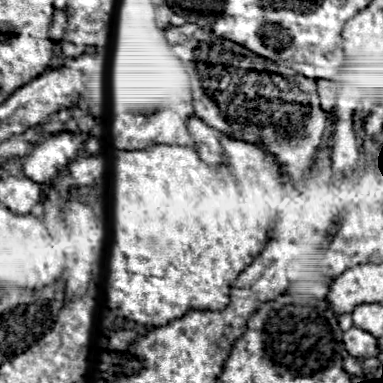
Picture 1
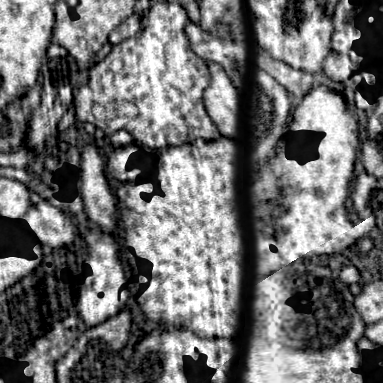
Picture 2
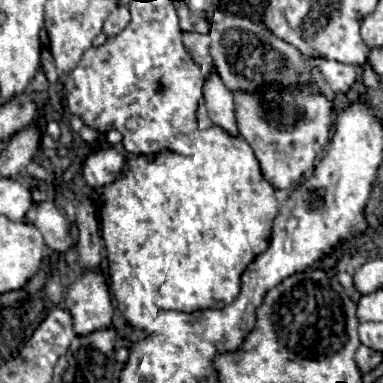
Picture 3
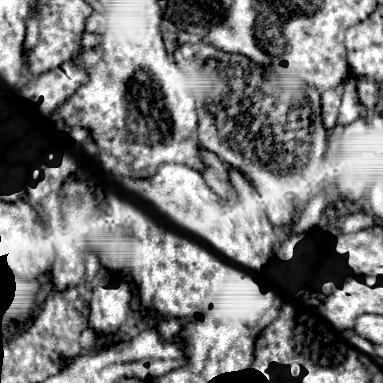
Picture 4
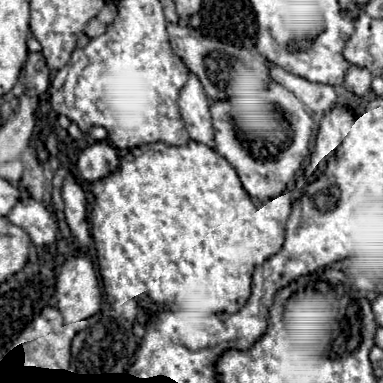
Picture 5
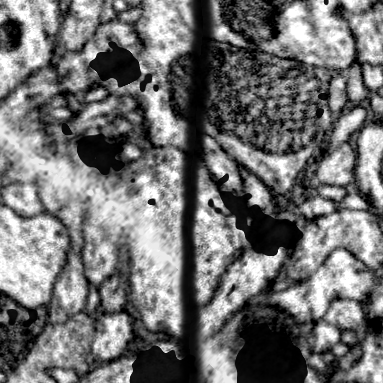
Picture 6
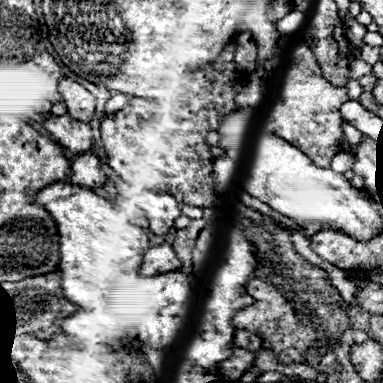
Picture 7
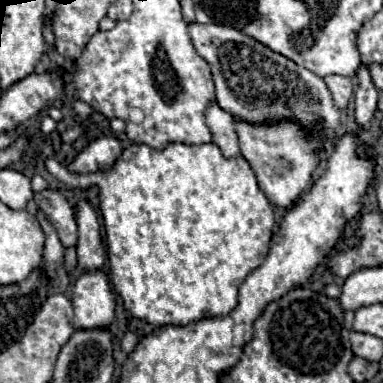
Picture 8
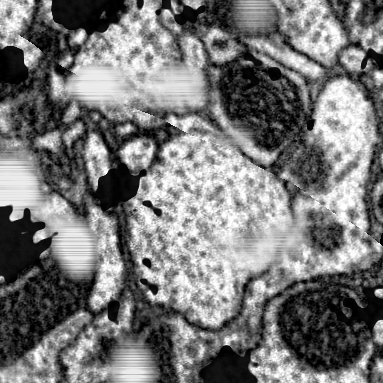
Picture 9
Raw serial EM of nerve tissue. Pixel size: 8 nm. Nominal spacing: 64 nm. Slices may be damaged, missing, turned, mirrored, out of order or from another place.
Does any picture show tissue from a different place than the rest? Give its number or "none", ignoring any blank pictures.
7

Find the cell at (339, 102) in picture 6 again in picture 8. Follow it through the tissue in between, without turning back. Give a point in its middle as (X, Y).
(341, 88)

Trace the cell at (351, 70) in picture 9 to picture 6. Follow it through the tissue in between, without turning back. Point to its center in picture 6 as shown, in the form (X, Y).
(375, 77)

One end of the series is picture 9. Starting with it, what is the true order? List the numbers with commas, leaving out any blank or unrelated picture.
9, 2, 5, 3, 8, 1, 4, 6

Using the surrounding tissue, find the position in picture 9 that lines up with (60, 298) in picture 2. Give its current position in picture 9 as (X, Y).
(70, 289)

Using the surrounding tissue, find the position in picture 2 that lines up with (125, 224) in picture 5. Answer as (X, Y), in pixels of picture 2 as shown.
(161, 228)

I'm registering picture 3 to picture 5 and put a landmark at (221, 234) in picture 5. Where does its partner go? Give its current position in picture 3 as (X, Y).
(208, 232)

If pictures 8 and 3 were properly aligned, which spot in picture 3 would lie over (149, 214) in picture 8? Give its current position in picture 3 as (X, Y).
(146, 226)

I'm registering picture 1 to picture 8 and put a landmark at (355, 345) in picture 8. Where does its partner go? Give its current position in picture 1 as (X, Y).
(355, 343)

